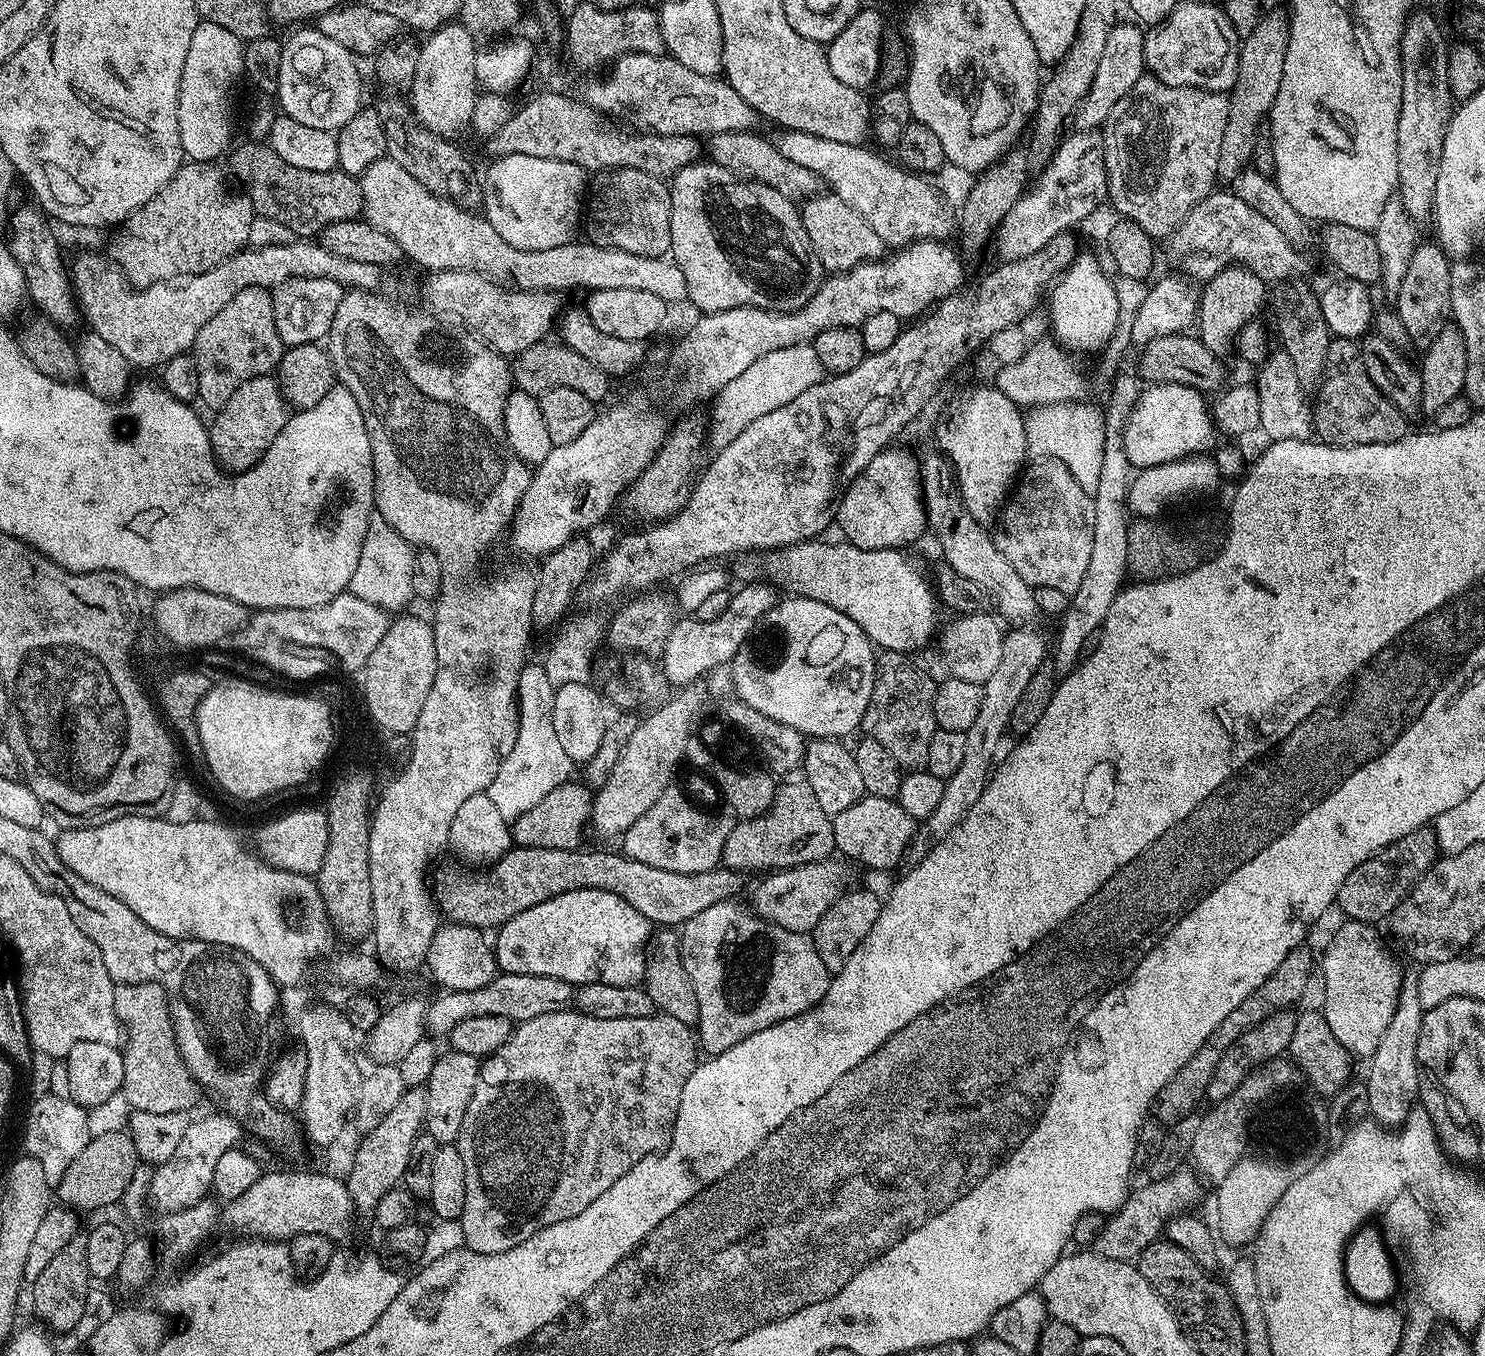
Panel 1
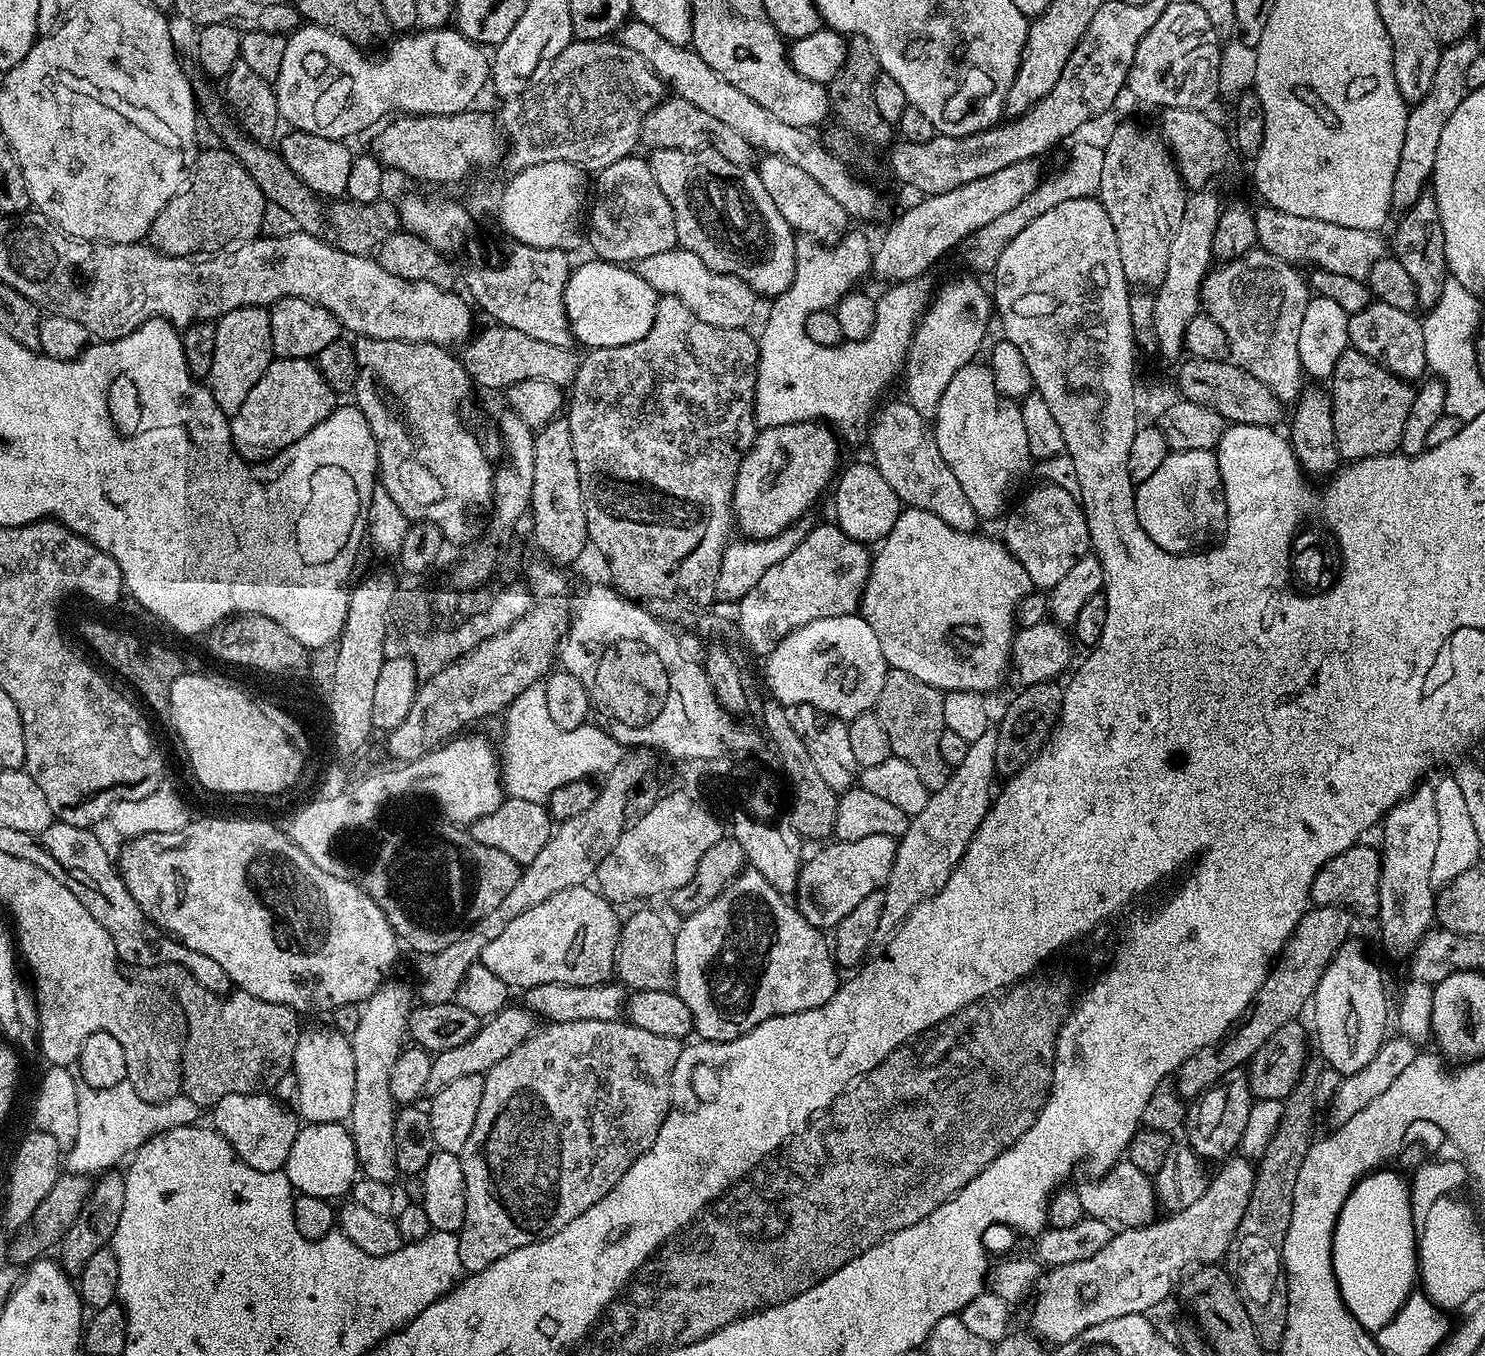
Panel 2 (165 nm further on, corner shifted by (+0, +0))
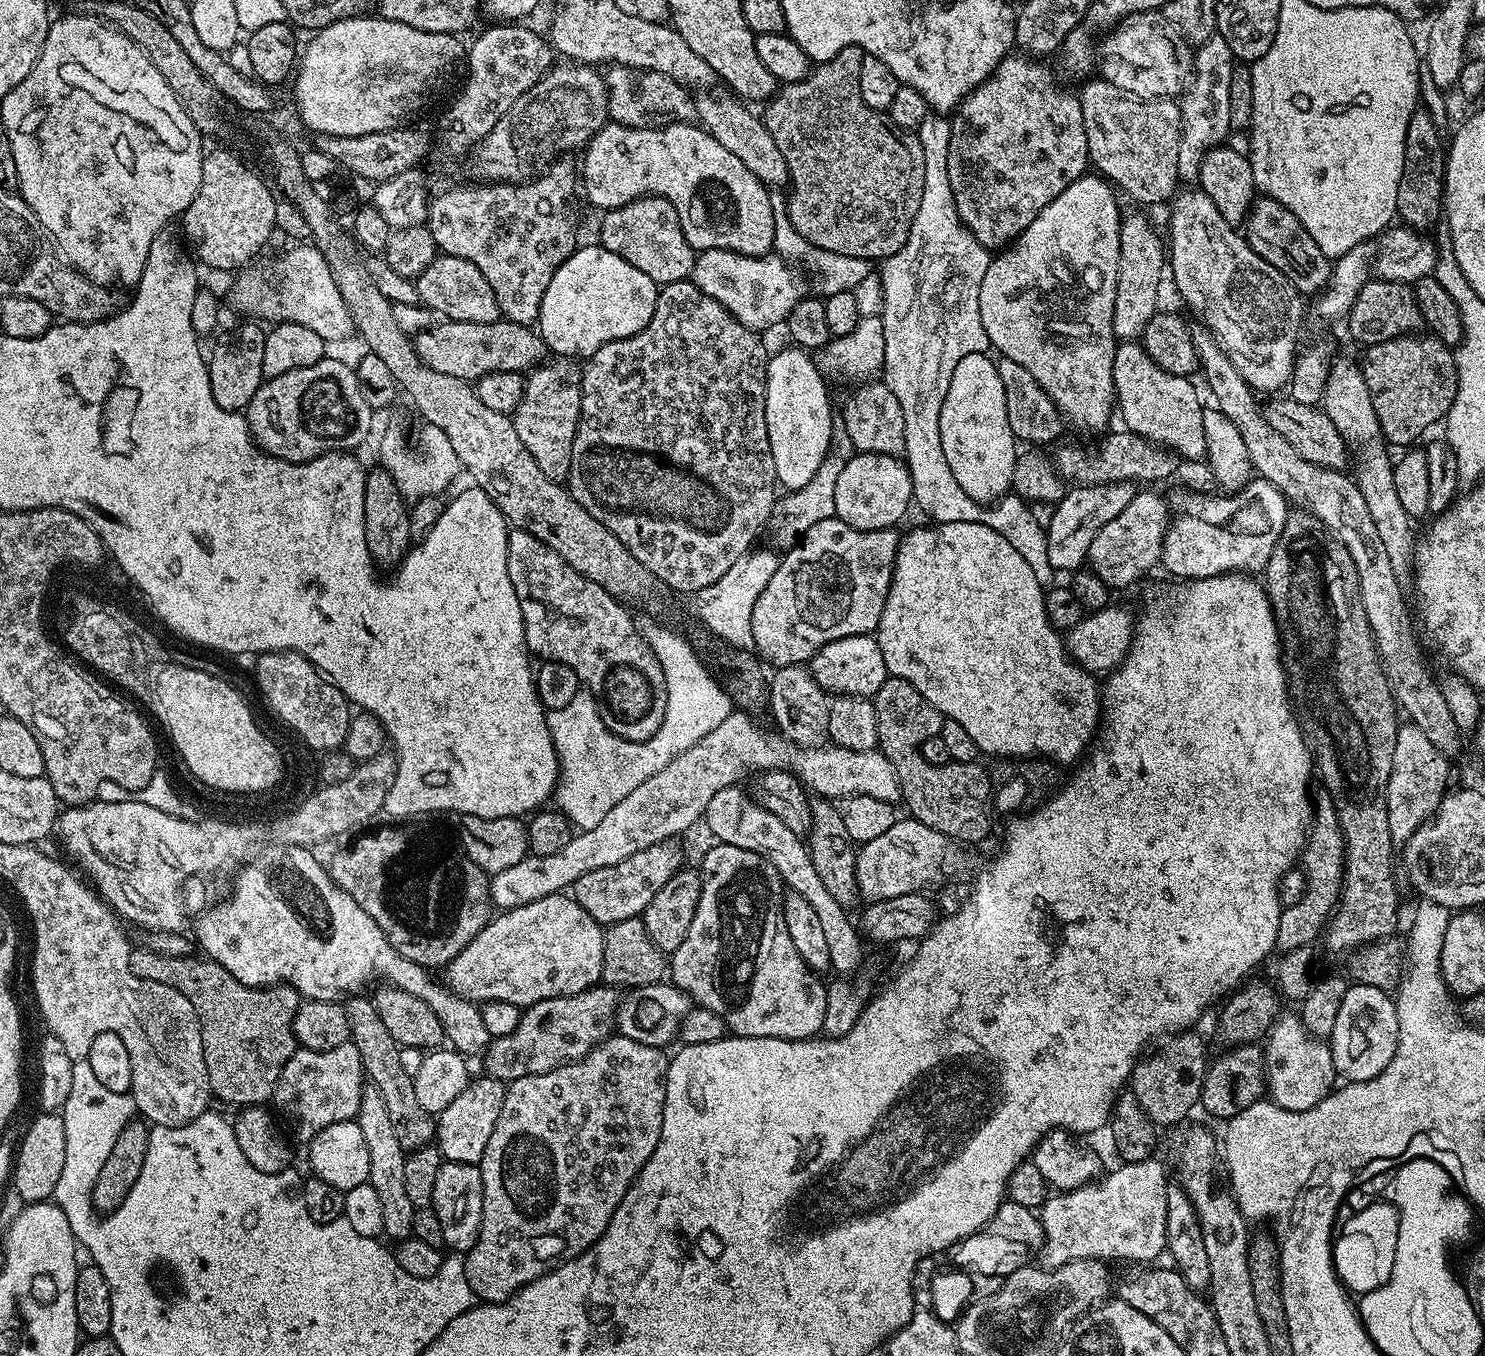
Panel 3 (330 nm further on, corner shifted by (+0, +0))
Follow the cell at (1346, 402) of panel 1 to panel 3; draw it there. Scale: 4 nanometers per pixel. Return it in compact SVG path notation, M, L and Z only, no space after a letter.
M1413 334L1411 336L1399 336L1397 340L1387 340L1386 342L1378 342L1377 344L1367 345L1366 351L1368 352L1362 359L1362 367L1364 369L1364 378L1366 382L1366 390L1370 392L1370 402L1374 406L1374 414L1378 414L1378 426L1382 430L1385 441L1389 445L1404 444L1403 446L1412 446L1417 443L1416 440L1423 434L1427 428L1432 428L1441 423L1444 415L1450 410L1450 406L1454 402L1454 394L1456 393L1456 357L1453 349L1449 345L1444 344L1440 339L1431 334Z

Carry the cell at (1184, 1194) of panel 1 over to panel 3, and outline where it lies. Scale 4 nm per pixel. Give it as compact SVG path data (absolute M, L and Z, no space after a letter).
M1005 1202L979 1232L968 1233L968 1237L951 1249L950 1257L952 1256L953 1262L956 1263L953 1265L957 1269L971 1270L977 1277L980 1275L1003 1278L1015 1272L1017 1268L1025 1267L1031 1261L1028 1259L1041 1251L1044 1240L1040 1217L1033 1209Z

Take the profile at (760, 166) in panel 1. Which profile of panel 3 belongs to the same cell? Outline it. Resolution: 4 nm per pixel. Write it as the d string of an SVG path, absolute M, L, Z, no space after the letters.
M613 64L603 73L603 78L608 88L608 118L611 123L631 128L665 128L667 124L690 124L697 119L693 93L666 74Z

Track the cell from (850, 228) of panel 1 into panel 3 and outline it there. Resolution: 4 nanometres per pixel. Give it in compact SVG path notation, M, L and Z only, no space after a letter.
M704 90L695 97L696 115L704 131L709 132L734 158L742 158L742 166L750 170L766 186L784 186L789 183L786 170L786 158L782 158L782 150L778 150L774 138L764 129L764 121L759 115L751 112L747 103L741 102L735 95L723 96L717 90Z

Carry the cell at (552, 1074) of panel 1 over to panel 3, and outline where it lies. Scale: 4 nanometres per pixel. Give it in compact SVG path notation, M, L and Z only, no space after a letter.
M613 1034L597 1048L590 1049L580 1060L575 1060L573 1064L563 1064L546 1074L518 1078L507 1085L498 1122L494 1122L494 1134L490 1134L490 1142L486 1142L486 1150L478 1165L484 1191L480 1237L464 1256L466 1279L477 1301L485 1304L504 1304L515 1292L525 1288L539 1276L551 1272L565 1260L574 1260L581 1256L606 1230L626 1190L636 1181L636 1175L642 1170L642 1166L646 1166L650 1154L654 1154L658 1146L658 1138L662 1134L662 1110L669 1097L668 1088L664 1085L668 1077L669 1061L669 1053L663 1048L642 1046L642 1042L634 1042L634 1038Z

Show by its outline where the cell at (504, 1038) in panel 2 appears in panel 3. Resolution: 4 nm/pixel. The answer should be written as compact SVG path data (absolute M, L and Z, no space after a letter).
M597 986L587 988L578 994L546 998L542 1002L532 1005L531 1008L525 1008L520 1013L517 1029L511 1034L495 1037L489 1044L488 1051L482 1057L483 1071L494 1080L511 1082L534 1074L546 1074L563 1064L573 1064L575 1060L584 1057L590 1049L597 1048L601 1042L613 1035L617 1007L617 989L612 986Z

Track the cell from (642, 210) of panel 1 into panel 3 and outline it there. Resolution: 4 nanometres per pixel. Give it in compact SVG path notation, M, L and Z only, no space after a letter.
M639 196L617 208L607 209L600 220L599 244L610 254L626 258L630 266L642 270L657 286L687 280L694 270L698 252L686 242L678 210L670 206L665 196Z

